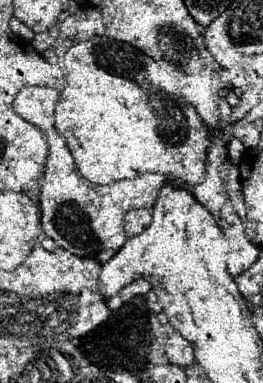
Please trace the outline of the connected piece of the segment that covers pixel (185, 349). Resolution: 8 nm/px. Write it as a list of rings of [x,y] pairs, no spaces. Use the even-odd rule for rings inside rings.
[[[174,333],[174,335],[168,339],[168,343],[166,343],[166,357],[168,357],[170,363],[180,365],[180,367],[190,367],[190,365],[196,363],[192,347],[190,347],[190,345],[184,341],[184,337],[178,335],[178,333]]]

